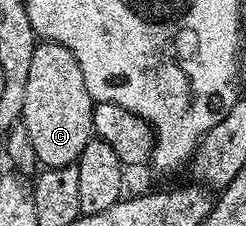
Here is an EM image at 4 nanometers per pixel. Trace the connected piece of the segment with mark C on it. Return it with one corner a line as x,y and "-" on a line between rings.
40,42
34,54
27,57
24,74
22,125
28,135
27,146
34,148
37,161
45,169
73,167
94,136
94,101
86,90
86,78
82,78
80,63
74,54
70,54
70,50
66,50
66,46

